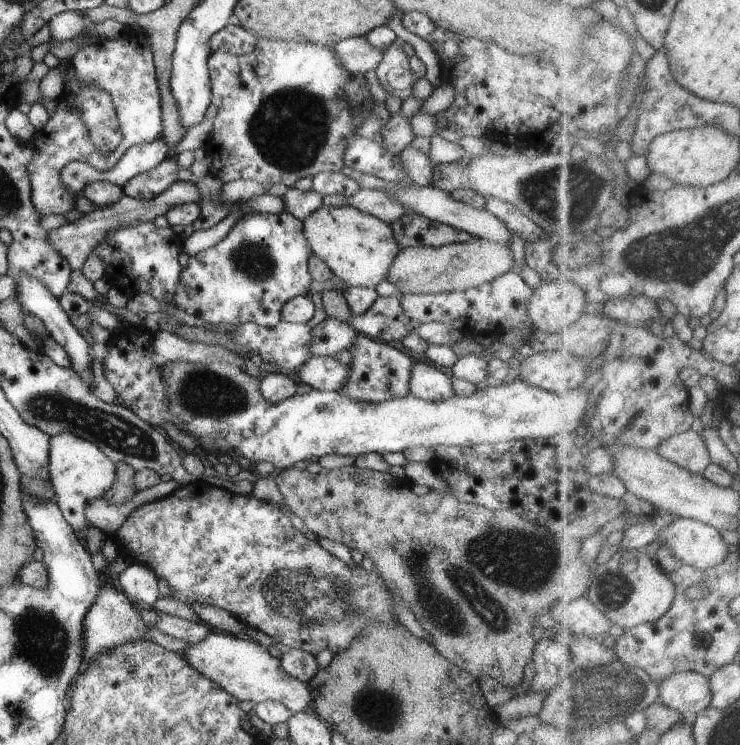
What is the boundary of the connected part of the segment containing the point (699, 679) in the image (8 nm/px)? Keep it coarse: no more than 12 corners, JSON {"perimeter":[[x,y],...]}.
{"perimeter":[[676,671],[661,703],[696,717],[714,701],[711,678]]}

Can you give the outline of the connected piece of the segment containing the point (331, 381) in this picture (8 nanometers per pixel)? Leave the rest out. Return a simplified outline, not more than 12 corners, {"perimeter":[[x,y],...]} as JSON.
{"perimeter":[[313,356],[294,378],[318,391],[340,391],[351,366]]}

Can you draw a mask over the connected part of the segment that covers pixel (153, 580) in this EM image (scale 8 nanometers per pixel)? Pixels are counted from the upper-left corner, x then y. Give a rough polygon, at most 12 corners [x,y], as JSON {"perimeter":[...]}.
{"perimeter":[[130,564],[117,588],[136,605],[153,607],[159,580],[144,566]]}

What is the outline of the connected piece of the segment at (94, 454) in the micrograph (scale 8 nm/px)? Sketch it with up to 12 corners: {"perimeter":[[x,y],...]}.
{"perimeter":[[67,431],[50,437],[55,504],[80,541],[115,463]]}

